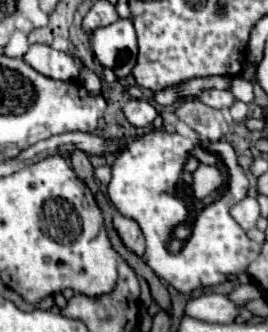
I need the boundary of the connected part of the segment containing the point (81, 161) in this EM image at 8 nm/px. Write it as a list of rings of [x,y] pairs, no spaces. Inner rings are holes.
[[[73,152],[71,154],[71,162],[73,162],[73,170],[77,172],[77,176],[91,188],[91,192],[97,196],[99,194],[99,188],[97,188],[97,182],[95,182],[95,176],[93,176],[93,166],[87,158],[85,152]]]

